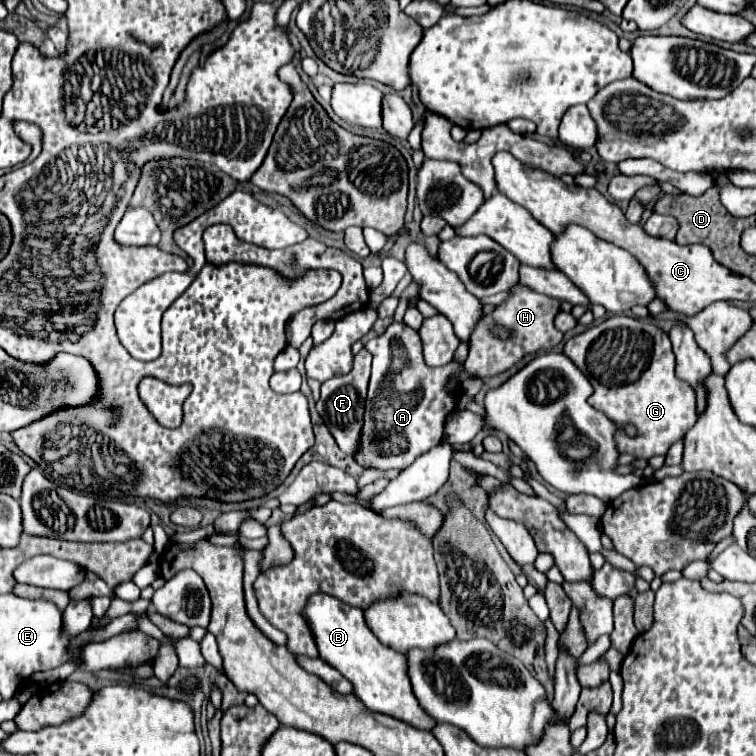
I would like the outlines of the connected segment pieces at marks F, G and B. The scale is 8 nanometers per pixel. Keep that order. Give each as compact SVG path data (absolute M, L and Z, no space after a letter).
M362 348L354 356L354 368L346 376L336 376L332 380L326 380L322 384L322 394L320 400L316 402L316 410L322 416L326 428L334 436L336 444L340 446L342 452L354 454L354 446L358 446L358 434L362 430L362 414L364 414L364 402L366 402L366 388L370 380L370 362L372 356L366 348Z
M610 316L602 324L588 328L566 342L564 354L580 366L590 378L594 394L590 406L602 410L608 418L614 418L618 426L634 422L638 436L626 438L618 432L618 448L634 454L640 460L648 460L656 454L666 454L668 448L684 438L696 422L696 392L688 382L682 382L674 372L674 354L666 332L652 324L648 318Z
M318 592L308 598L302 616L308 622L310 632L314 634L320 658L354 684L354 694L364 702L368 710L400 718L402 722L424 730L430 730L436 724L430 716L424 714L424 710L418 706L418 700L414 698L414 692L410 690L404 656L384 646L372 634L372 630L364 622L364 614L360 608Z

